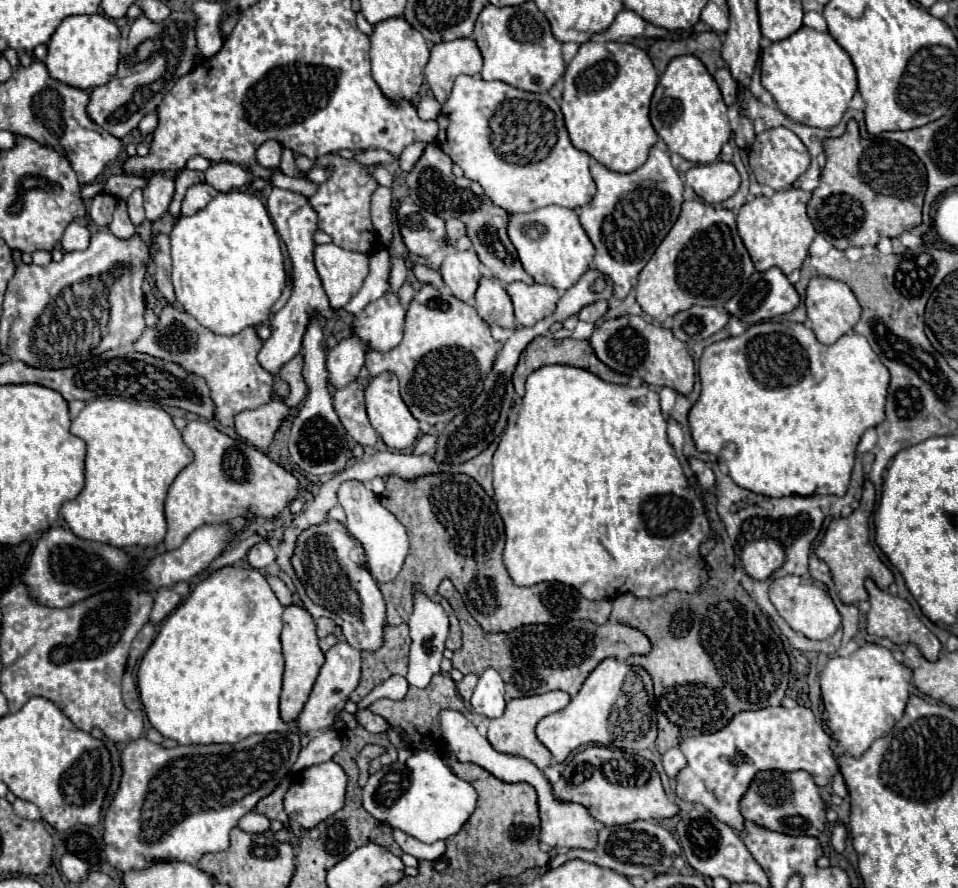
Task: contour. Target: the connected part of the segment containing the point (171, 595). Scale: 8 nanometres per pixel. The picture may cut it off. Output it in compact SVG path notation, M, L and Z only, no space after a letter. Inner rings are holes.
M179 582L177 586L157 590L149 622L159 626L165 620L165 616L171 614L183 602L183 598L187 598L187 594L189 594L189 584L187 582Z

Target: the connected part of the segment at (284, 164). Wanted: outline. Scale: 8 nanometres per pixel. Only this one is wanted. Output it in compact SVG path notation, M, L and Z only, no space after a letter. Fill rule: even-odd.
M283 150L283 158L281 158L281 172L285 174L285 176L293 176L293 178L299 178L301 174L299 174L299 170L295 168L295 164L293 164L293 160L295 160L295 154L291 152L291 150Z

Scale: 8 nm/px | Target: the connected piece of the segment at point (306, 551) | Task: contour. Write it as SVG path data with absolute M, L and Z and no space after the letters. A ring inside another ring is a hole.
M327 520L319 526L303 530L291 562L297 570L299 580L305 584L307 596L315 604L323 604L343 620L343 636L353 648L375 652L383 646L383 628L387 620L385 598L373 576L363 566L365 554L361 550L361 544L341 522Z

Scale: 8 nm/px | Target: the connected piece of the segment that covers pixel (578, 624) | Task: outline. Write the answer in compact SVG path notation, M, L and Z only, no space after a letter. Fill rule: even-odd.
M443 580L437 590L455 610L459 618L459 626L463 632L463 646L455 650L451 662L463 674L481 674L485 668L495 668L505 678L505 698L521 698L545 694L551 690L563 690L569 696L575 696L585 682L585 678L595 670L595 666L613 656L617 660L625 660L631 654L647 654L651 650L649 638L633 626L621 624L617 620L609 620L605 624L591 624L589 620L569 620L559 626L549 624L529 624L521 626L513 632L489 634L485 632L477 620L467 612L461 596L457 594L451 580Z

